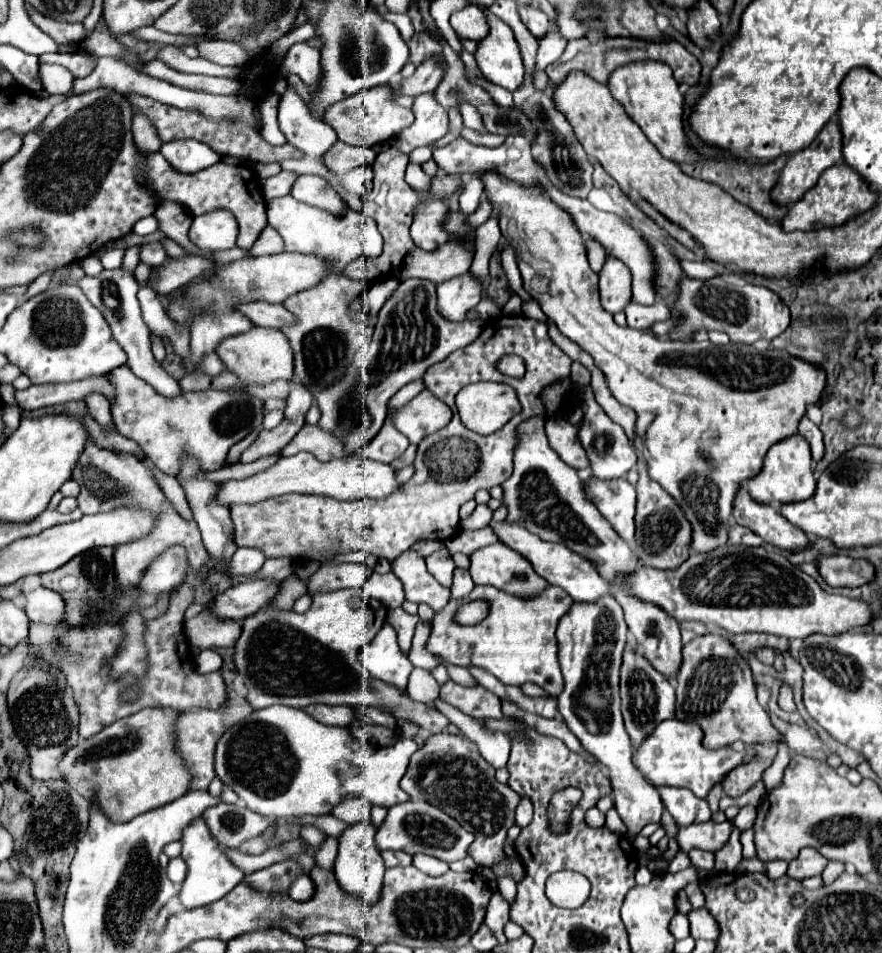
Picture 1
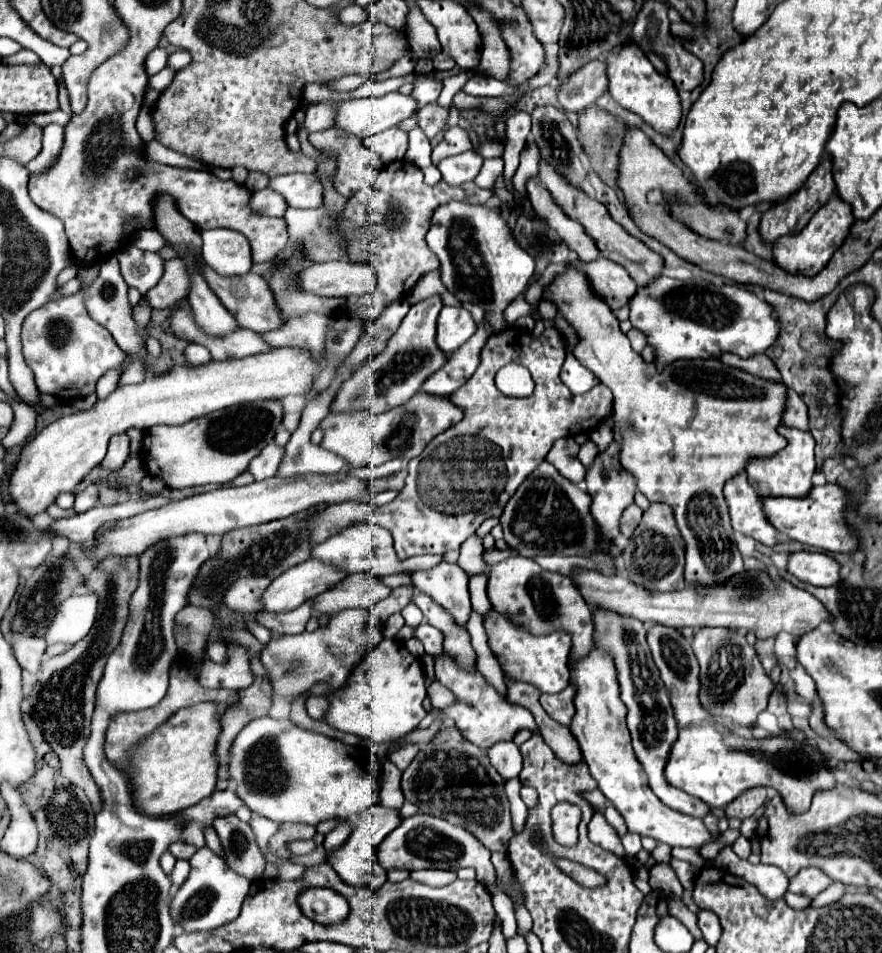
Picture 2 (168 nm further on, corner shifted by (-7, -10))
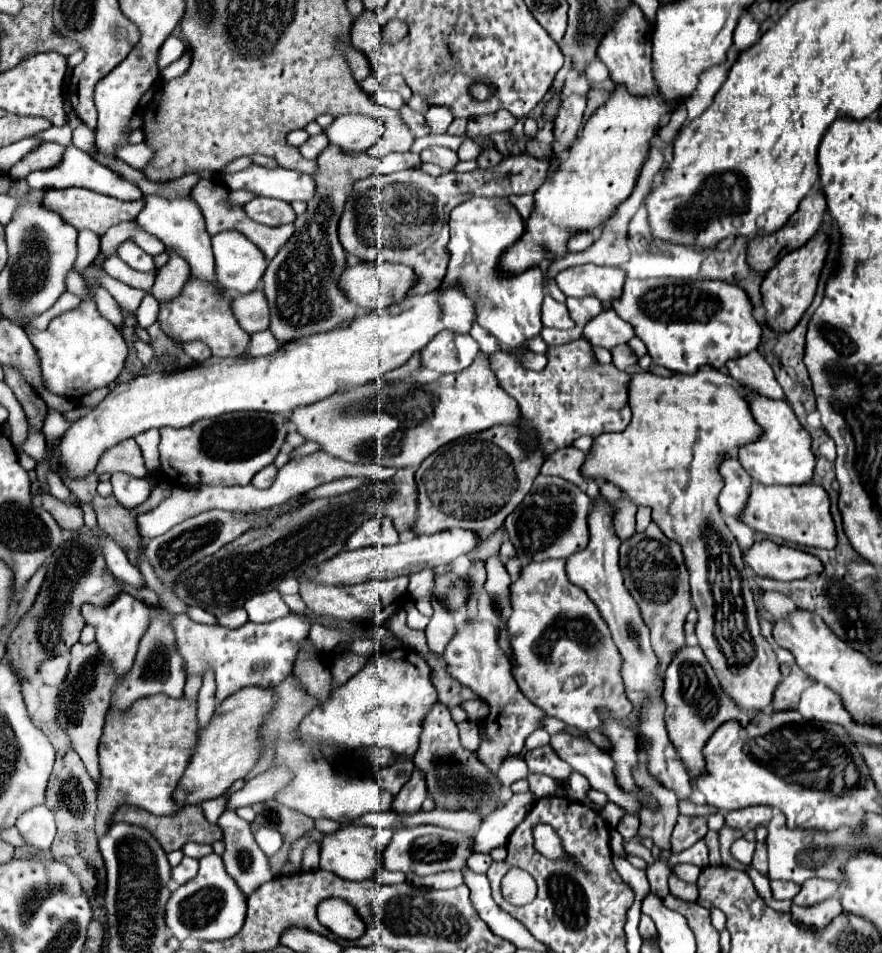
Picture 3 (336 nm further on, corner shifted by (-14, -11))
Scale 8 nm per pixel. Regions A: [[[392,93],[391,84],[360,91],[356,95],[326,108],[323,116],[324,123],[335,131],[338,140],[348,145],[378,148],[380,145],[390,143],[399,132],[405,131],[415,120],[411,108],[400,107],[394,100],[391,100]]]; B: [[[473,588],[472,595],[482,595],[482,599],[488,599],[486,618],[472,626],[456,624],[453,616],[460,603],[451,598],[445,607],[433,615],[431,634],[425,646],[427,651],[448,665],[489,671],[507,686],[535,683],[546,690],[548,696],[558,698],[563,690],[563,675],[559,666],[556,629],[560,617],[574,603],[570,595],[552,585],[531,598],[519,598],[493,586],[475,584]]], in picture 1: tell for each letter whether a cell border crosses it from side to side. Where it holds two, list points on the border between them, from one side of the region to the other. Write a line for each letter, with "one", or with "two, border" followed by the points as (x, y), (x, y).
A: one
B: one

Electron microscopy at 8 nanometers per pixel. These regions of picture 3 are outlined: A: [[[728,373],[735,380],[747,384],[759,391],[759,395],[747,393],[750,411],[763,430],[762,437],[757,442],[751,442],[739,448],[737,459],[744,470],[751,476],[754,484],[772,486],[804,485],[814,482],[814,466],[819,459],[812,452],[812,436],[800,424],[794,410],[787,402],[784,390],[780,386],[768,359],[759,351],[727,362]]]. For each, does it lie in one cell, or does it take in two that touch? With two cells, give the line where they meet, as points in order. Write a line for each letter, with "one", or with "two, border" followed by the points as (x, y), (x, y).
A: two, border (759, 395), (773, 399), (786, 401)

